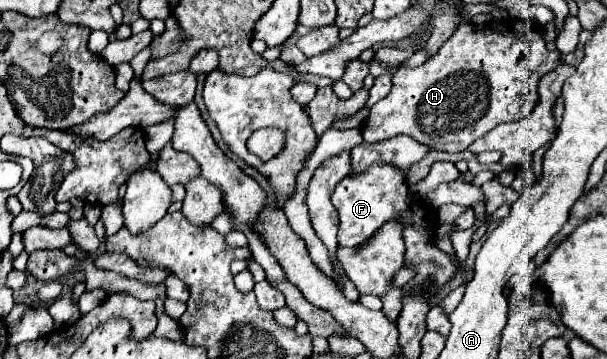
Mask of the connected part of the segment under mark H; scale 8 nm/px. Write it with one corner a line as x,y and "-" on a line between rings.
523,20
487,22
487,24
461,24
455,34
441,46
439,54
429,58
419,68
393,68
393,88
369,112
369,124
363,126
365,142
381,142
397,134
407,134
413,140
429,146
431,150
463,152
467,146
485,136
501,122
513,122
529,116
539,102
539,80
561,64
561,54
547,50
543,34
527,26

